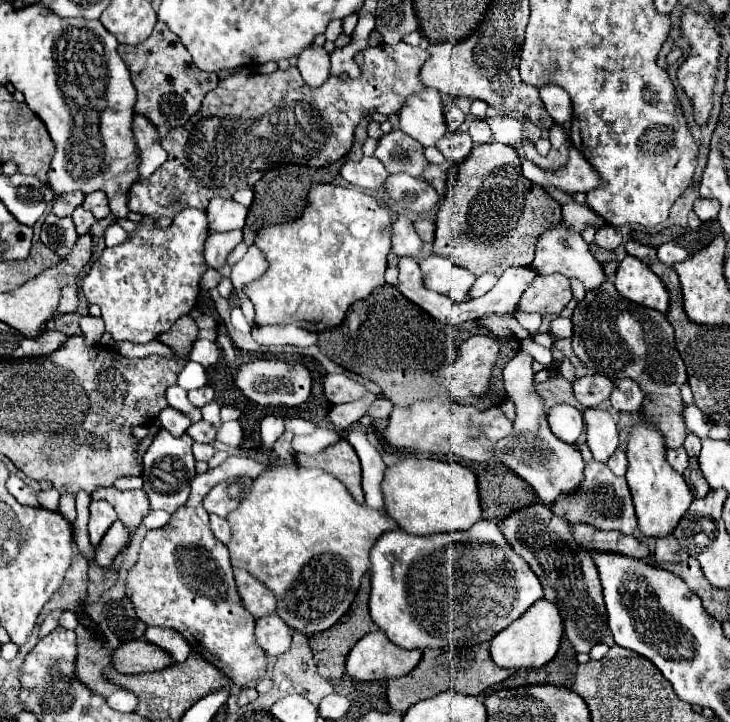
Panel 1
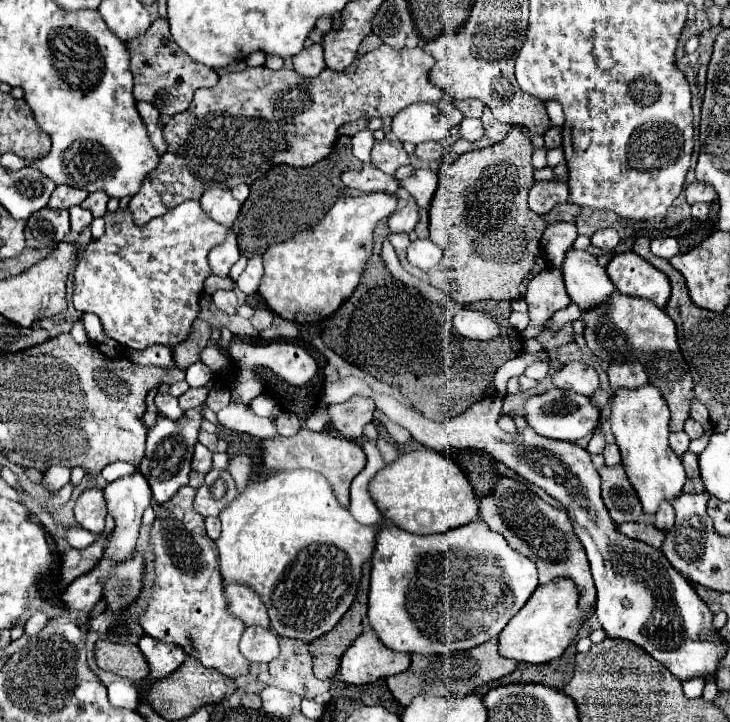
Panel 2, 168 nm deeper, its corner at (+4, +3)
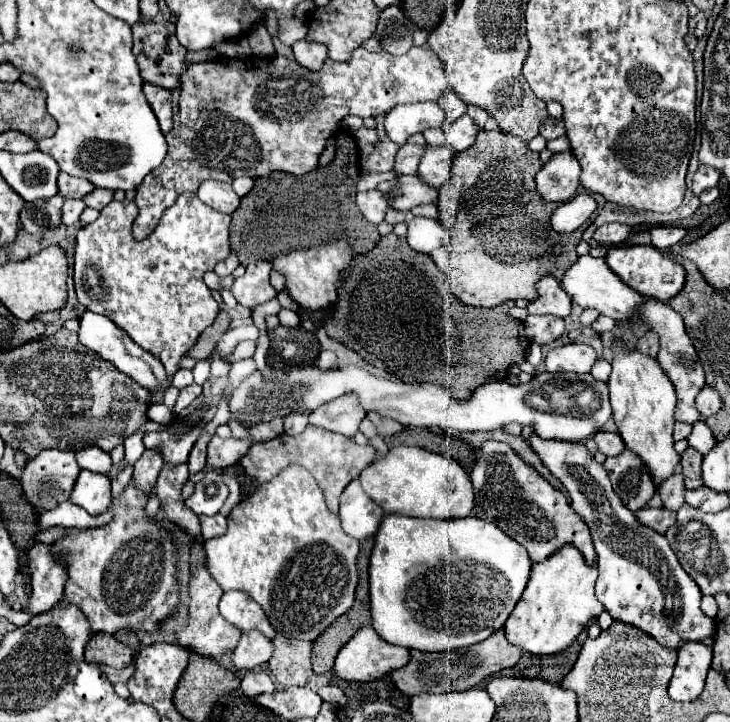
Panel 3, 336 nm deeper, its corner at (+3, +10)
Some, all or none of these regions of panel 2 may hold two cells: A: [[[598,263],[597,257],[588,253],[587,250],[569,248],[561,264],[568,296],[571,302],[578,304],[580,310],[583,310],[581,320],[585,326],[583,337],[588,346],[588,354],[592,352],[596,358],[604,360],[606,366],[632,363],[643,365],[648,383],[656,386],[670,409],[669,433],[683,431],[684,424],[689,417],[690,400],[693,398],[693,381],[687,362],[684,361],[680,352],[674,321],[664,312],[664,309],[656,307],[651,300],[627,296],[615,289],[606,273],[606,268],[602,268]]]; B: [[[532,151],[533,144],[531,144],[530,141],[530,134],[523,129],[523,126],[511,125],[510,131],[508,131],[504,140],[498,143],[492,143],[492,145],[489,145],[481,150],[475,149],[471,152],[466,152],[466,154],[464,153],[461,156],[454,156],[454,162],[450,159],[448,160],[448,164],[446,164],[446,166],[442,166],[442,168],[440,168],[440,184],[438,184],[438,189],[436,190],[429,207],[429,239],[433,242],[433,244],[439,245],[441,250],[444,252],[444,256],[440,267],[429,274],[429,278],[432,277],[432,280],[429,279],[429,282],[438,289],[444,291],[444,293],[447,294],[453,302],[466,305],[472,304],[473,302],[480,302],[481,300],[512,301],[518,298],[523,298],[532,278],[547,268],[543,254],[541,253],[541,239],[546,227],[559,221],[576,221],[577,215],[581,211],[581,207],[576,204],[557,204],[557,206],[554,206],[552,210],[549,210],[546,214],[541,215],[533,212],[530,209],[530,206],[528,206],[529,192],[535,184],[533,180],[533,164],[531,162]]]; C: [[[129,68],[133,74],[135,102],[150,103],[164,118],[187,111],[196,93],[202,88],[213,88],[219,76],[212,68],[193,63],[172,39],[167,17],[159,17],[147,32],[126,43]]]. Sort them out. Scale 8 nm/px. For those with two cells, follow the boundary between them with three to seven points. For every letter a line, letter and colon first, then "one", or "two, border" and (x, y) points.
A: two, border (615, 289), (603, 301), (583, 311)
B: one
C: one

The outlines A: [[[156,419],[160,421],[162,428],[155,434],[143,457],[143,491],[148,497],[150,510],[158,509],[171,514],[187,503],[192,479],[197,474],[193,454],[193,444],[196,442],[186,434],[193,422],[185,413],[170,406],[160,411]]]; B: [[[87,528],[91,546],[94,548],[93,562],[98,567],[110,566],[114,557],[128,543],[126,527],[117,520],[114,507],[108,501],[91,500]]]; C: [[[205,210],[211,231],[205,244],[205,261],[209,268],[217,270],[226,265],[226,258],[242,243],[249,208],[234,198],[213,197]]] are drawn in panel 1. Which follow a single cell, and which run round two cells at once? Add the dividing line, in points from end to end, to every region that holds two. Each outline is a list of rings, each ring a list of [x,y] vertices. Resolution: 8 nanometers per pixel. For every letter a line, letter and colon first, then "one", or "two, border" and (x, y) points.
A: two, border (162, 428), (175, 436), (185, 432)
B: two, border (117, 520), (105, 531), (95, 548)
C: two, border (242, 230), (232, 229), (224, 232), (211, 232)

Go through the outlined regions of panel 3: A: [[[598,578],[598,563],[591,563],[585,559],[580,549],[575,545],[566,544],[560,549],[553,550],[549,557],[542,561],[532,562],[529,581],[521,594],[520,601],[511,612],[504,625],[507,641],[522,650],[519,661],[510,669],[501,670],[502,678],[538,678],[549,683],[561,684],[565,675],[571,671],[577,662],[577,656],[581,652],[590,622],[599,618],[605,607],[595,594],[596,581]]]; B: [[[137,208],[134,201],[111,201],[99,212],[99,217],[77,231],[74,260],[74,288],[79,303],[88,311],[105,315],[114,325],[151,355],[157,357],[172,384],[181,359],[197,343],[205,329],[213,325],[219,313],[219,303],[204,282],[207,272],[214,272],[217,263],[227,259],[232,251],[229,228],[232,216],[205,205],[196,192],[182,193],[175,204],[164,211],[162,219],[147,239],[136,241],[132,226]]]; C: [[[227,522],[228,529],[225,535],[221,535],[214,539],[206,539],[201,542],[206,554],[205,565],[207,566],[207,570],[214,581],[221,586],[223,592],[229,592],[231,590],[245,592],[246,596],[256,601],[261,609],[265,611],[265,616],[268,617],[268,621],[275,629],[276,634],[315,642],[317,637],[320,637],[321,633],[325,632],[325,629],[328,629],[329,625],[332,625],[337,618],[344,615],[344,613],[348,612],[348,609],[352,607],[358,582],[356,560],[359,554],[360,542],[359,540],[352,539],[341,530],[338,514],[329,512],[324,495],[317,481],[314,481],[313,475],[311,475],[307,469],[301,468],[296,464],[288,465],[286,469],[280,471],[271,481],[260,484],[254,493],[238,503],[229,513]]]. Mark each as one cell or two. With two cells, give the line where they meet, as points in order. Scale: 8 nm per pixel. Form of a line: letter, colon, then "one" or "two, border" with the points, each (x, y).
A: two, border (584, 633), (568, 646), (553, 654), (538, 655), (524, 649), (522, 650)
B: one
C: one

